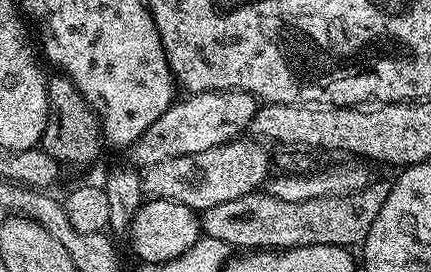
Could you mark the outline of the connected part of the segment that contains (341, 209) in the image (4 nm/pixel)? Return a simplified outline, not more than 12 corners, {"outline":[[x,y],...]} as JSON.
{"outline":[[389,181],[303,202],[245,194],[200,230],[242,252],[358,248]]}

